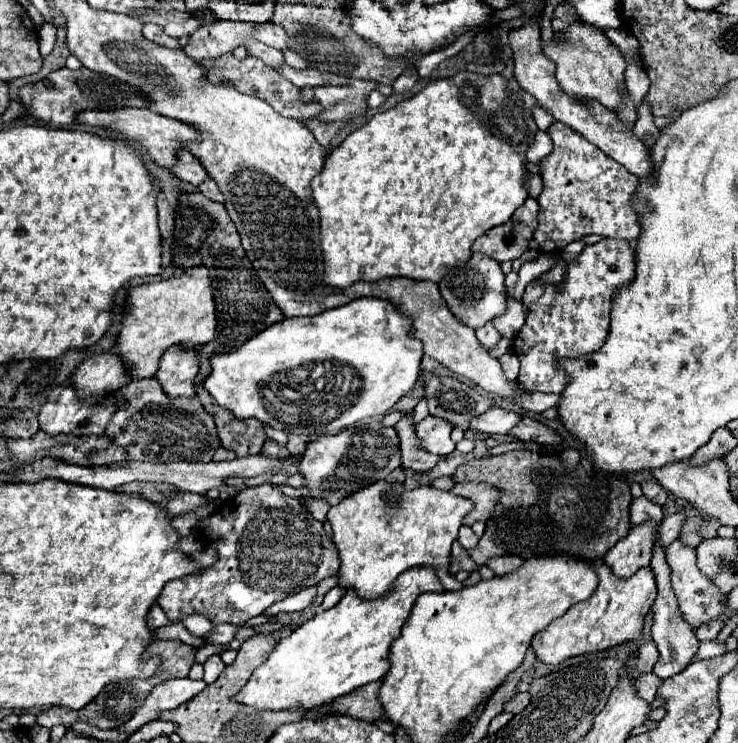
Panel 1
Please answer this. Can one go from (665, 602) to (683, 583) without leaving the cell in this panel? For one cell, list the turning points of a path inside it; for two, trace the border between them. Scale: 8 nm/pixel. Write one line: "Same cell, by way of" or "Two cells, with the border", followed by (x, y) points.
Two cells, with the border (665, 548), (666, 561), (671, 569), (671, 584), (680, 606), (681, 616), (695, 630)

